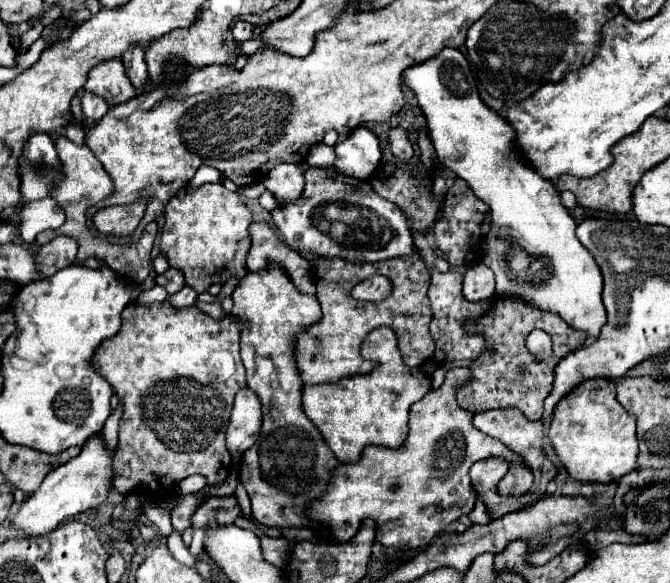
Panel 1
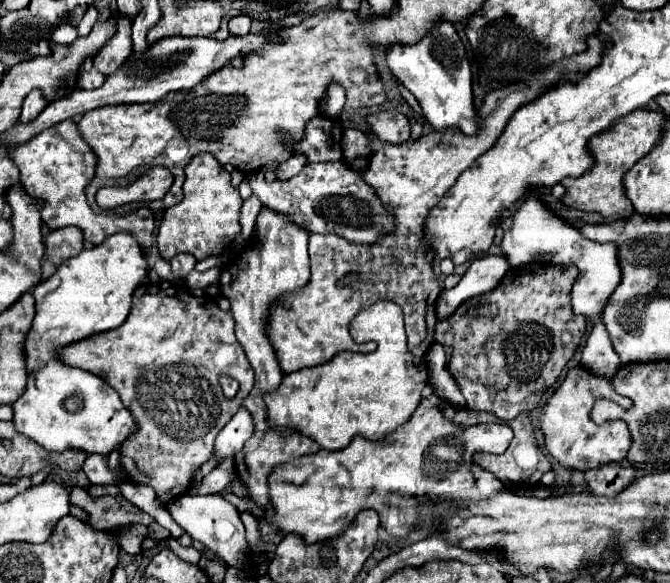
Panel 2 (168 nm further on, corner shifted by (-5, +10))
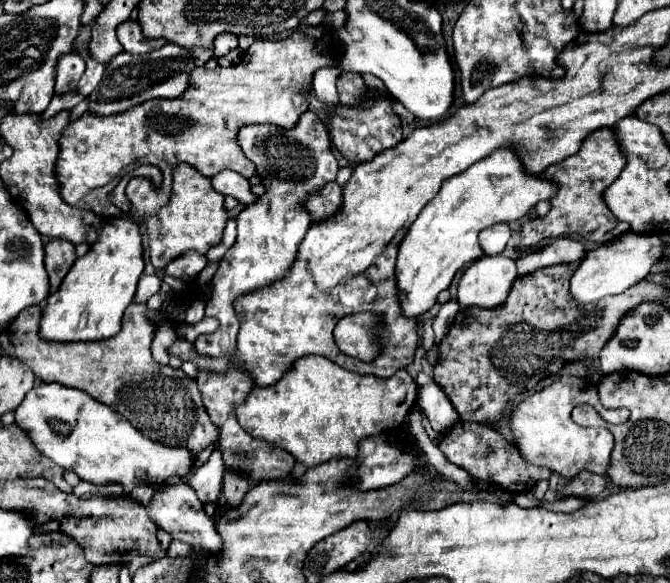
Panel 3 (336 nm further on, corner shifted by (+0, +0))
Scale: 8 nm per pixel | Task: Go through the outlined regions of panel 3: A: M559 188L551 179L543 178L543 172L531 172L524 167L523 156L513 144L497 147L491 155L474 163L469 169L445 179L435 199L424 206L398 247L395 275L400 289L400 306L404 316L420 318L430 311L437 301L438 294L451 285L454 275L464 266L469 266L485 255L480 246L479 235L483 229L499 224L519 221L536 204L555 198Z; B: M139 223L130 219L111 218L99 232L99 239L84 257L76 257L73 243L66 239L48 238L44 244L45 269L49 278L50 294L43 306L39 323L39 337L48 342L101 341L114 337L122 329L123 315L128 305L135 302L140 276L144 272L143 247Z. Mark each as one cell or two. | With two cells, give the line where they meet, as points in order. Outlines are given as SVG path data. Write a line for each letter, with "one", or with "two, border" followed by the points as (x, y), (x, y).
A: one
B: two, border (77, 258), (56, 289), (51, 292)

